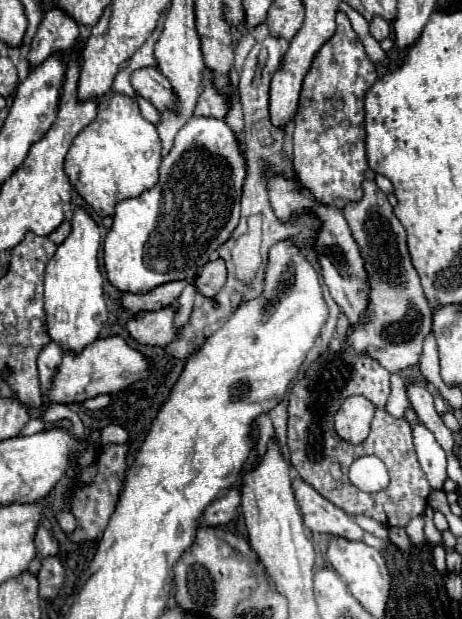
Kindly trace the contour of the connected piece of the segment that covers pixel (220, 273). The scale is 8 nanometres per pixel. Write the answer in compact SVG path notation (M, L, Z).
M218 258L218 260L208 262L208 264L202 268L202 272L200 272L198 278L196 278L196 286L198 286L198 290L200 290L204 296L210 296L210 298L212 298L212 296L216 296L218 290L224 286L226 276L228 276L226 264L224 264L222 258Z

